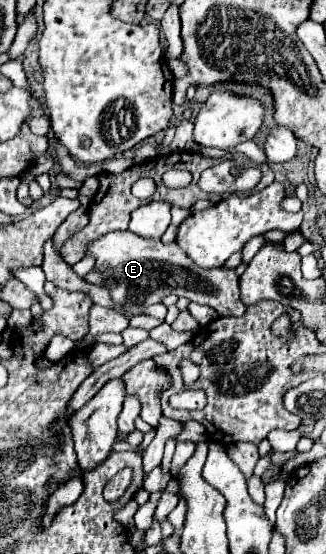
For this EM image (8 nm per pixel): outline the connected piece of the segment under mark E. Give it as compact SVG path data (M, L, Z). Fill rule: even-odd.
M110 232L94 240L88 256L96 258L96 268L100 268L110 278L110 294L134 316L142 314L144 306L160 302L164 296L184 296L190 302L212 306L218 316L240 316L240 288L234 268L200 268L196 266L176 242L164 244L160 238L142 238L132 232Z

